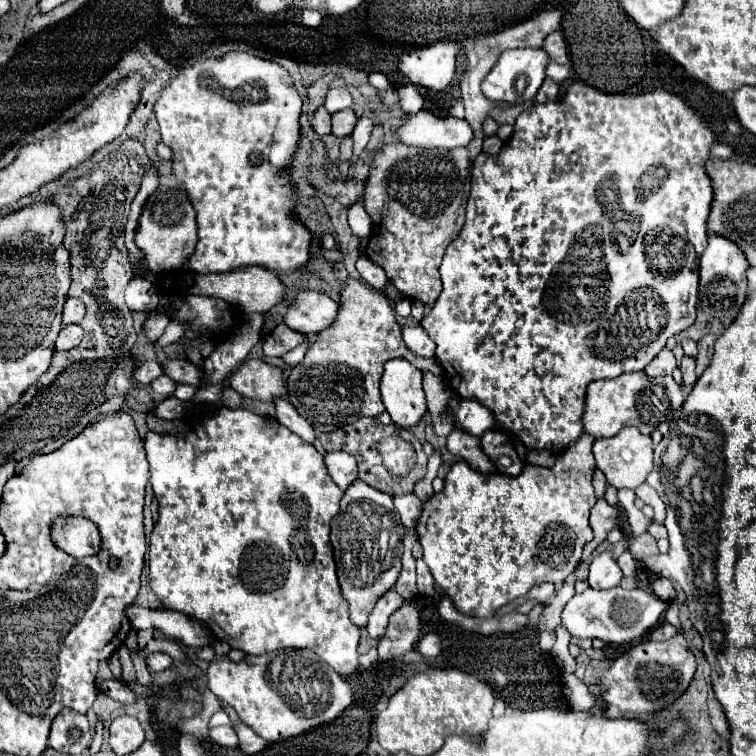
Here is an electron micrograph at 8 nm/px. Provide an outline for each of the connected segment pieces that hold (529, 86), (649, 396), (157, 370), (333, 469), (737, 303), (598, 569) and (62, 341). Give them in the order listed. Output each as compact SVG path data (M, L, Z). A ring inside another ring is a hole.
M542 47L538 49L508 49L500 55L498 63L492 67L492 71L482 81L482 93L492 101L506 101L514 105L522 105L534 99L538 87L542 85L546 77L546 65L550 63L550 57Z
M644 371L622 373L614 379L594 381L586 391L586 407L582 415L584 433L594 439L612 437L622 427L638 427L642 433L650 435L660 423L672 421L674 413L684 401L684 389L672 377L648 377Z
M156 361L144 363L144 365L138 367L136 373L134 373L134 379L136 379L140 385L144 385L144 387L148 387L148 385L150 385L154 379L158 379L158 377L162 377L162 367L160 367Z
M336 451L336 453L328 453L326 455L326 467L330 477L334 479L334 483L346 491L350 487L352 481L358 479L358 467L356 467L356 459L350 457L344 451Z
M716 233L708 235L708 247L700 257L700 269L698 269L700 271L700 291L698 291L700 309L710 317L718 319L722 325L730 325L738 315L746 297L746 269L748 269L748 261L734 241Z
M598 553L594 557L594 575L588 577L588 585L592 589L612 589L620 583L622 571L616 565L616 559L612 553Z
M64 325L56 339L56 351L70 351L80 341L82 341L82 327L80 325Z

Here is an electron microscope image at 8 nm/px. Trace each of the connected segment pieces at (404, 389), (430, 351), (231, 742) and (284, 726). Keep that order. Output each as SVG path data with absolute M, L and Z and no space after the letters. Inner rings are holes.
M406 359L386 361L380 391L386 411L398 427L412 427L426 413L422 371Z
M412 327L412 329L404 329L402 337L408 345L408 349L418 355L418 357L434 357L434 341L422 331L422 327Z
M216 727L210 731L210 737L220 745L220 747L228 747L228 749L236 749L238 747L238 735L236 731L230 727Z
M282 649L276 655L246 655L234 663L230 659L216 659L206 671L206 687L224 703L228 703L238 717L252 727L266 741L282 741L296 737L312 727L336 719L350 703L352 689L326 663L306 649Z

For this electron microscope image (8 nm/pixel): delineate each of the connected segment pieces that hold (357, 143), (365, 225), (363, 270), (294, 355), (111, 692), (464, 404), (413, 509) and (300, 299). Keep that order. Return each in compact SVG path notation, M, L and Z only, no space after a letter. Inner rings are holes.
M363 116L358 118L357 120L357 124L352 133L353 155L351 158L351 165L349 168L350 175L353 174L353 170L356 165L356 162L358 161L361 152L365 149L370 139L370 135L374 125L375 122L370 117Z
M354 203L348 211L348 225L350 225L350 231L360 237L360 239L366 239L370 235L370 229L372 229L372 221L366 213L366 209L362 207L362 203Z
M360 255L356 261L356 269L360 273L360 277L364 279L364 283L368 283L372 289L384 289L384 285L388 283L388 277L384 273L384 269L376 263L372 263L366 255Z
M304 341L304 343L300 343L300 345L298 345L294 351L286 353L286 355L284 355L286 365L298 365L298 363L304 359L304 355L306 355L308 347L310 347L310 343L308 343L308 341Z
M108 679L108 681L98 683L98 689L100 689L102 693L106 693L108 697L112 697L114 701L120 701L122 705L130 705L130 703L134 703L134 693L128 691L128 685L126 685L124 681Z
M462 399L460 409L456 413L456 425L480 437L484 431L496 429L496 419L494 413L482 403L478 403L476 399Z
M402 495L402 497L396 497L394 499L394 505L402 517L402 523L406 527L414 527L418 517L420 517L420 511L422 511L422 501L416 497L416 495Z
M300 291L292 307L286 311L284 323L304 337L314 337L318 331L324 331L334 323L338 309L340 305L324 293Z

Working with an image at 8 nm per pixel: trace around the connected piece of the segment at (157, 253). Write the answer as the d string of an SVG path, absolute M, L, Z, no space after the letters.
M160 185L144 203L142 215L138 219L138 229L134 235L136 247L144 253L148 267L154 273L168 273L176 271L186 263L186 259L194 253L196 247L196 215L186 199L184 191L174 187Z

